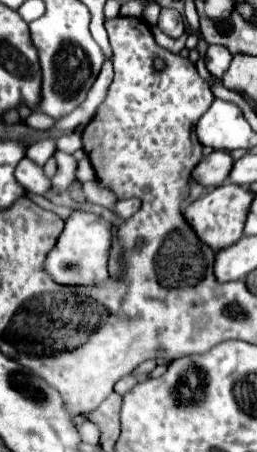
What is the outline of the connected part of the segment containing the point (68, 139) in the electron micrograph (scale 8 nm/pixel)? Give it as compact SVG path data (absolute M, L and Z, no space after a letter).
M79 126L74 130L73 134L67 134L64 137L58 138L57 150L73 155L74 152L82 148L81 135L85 126Z

